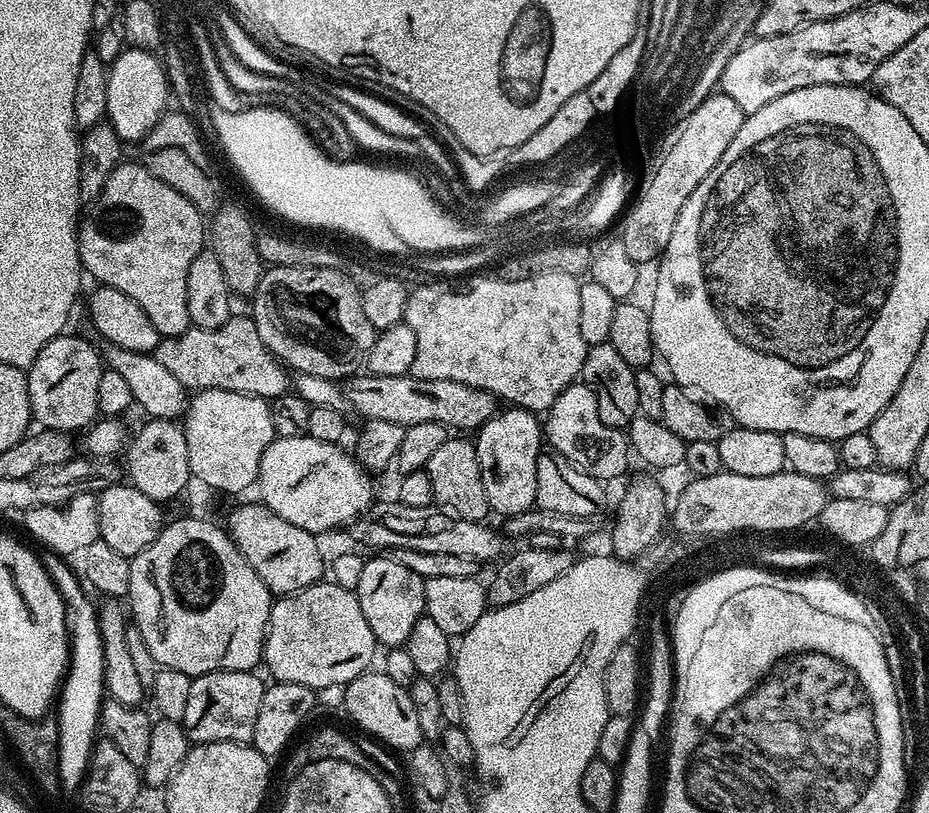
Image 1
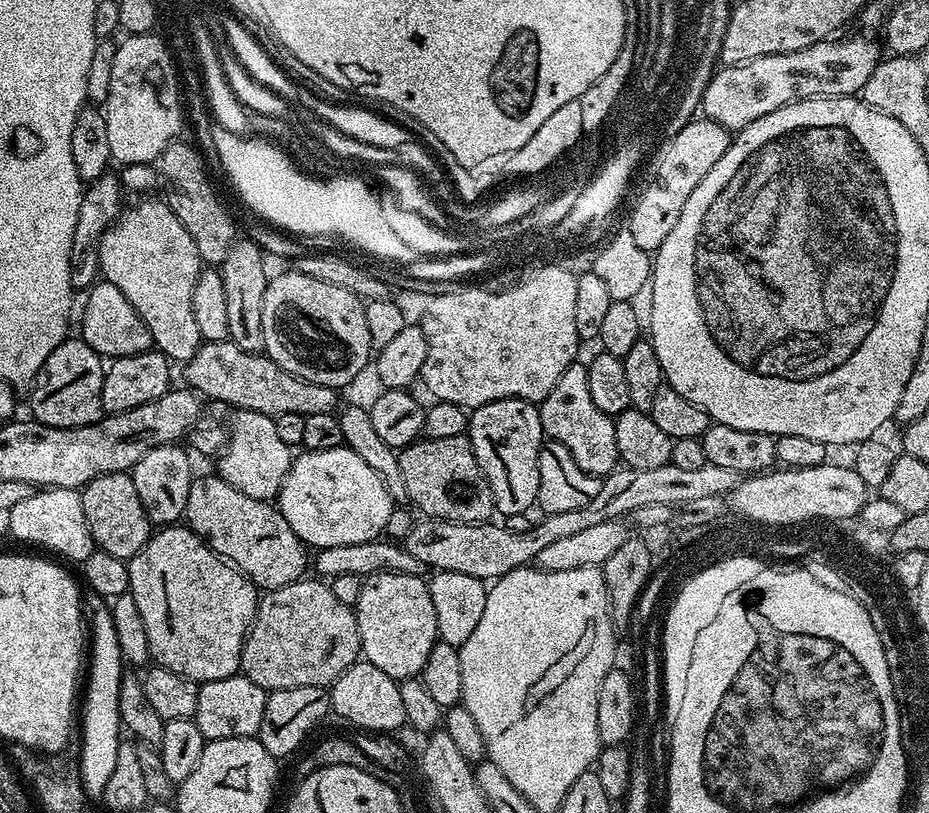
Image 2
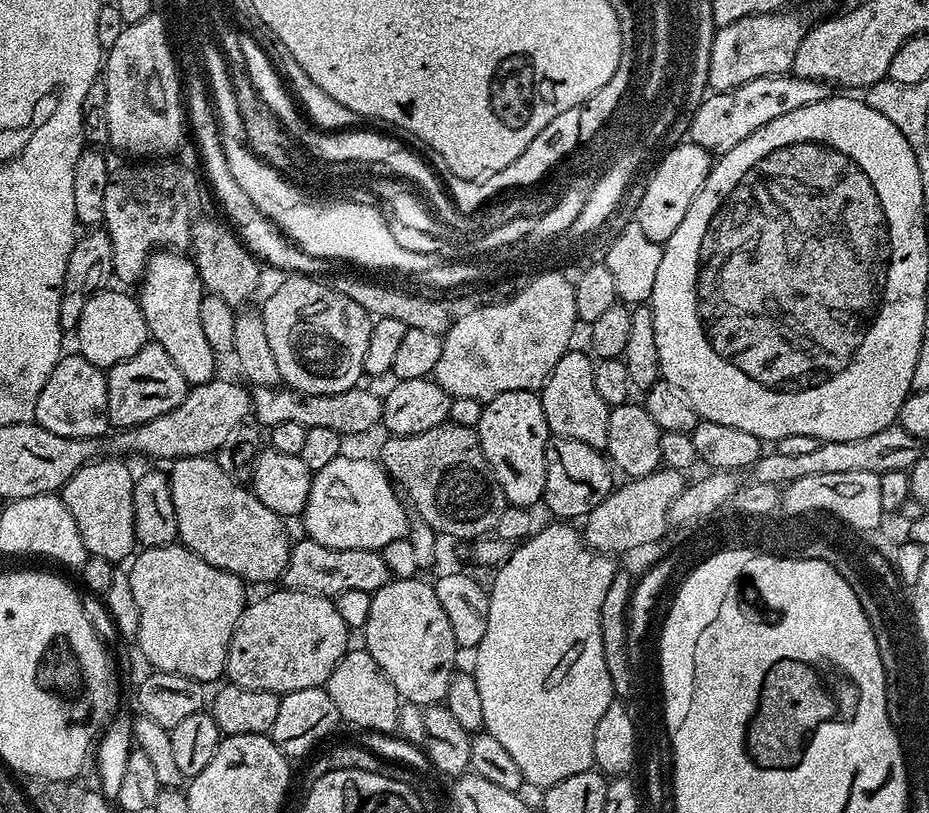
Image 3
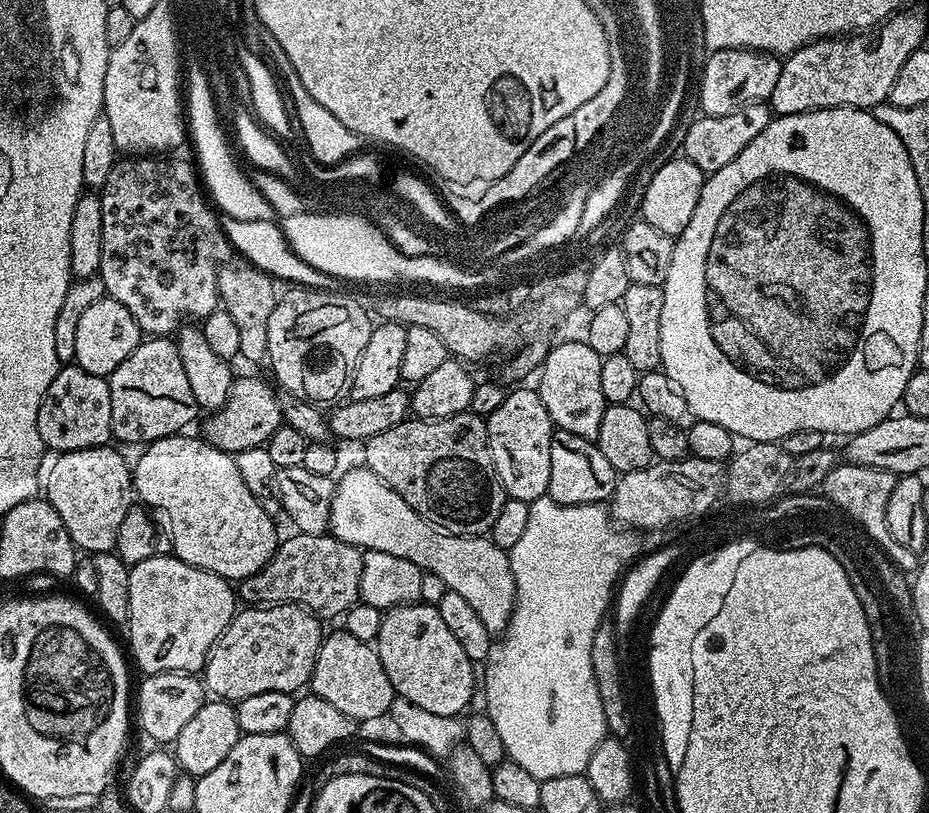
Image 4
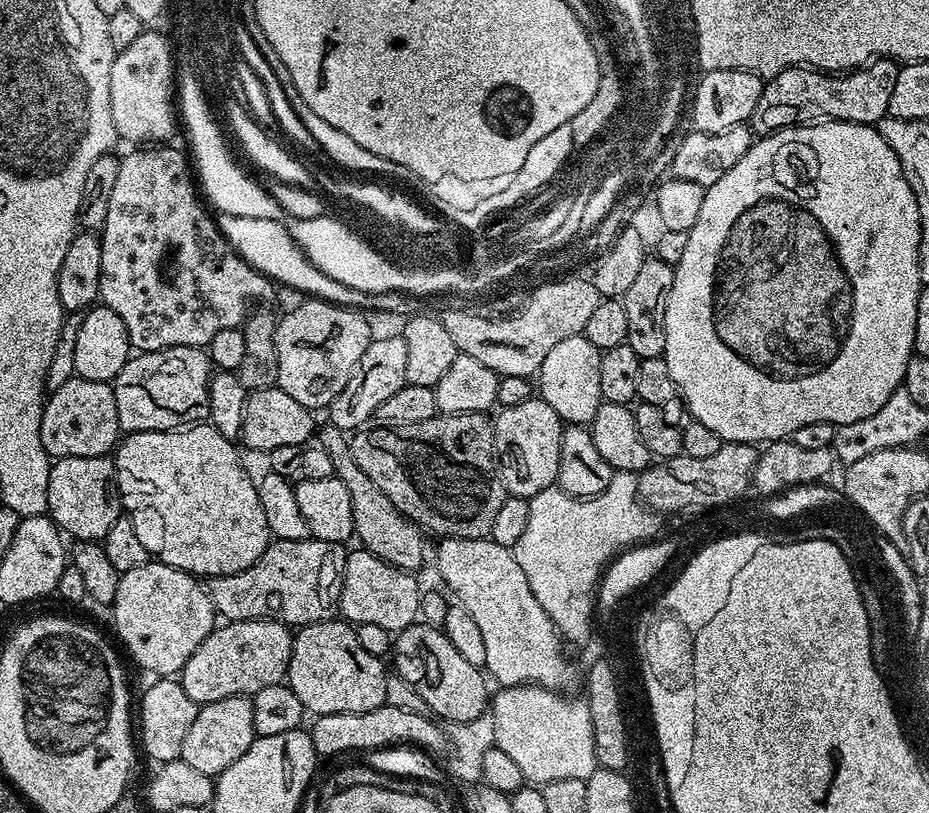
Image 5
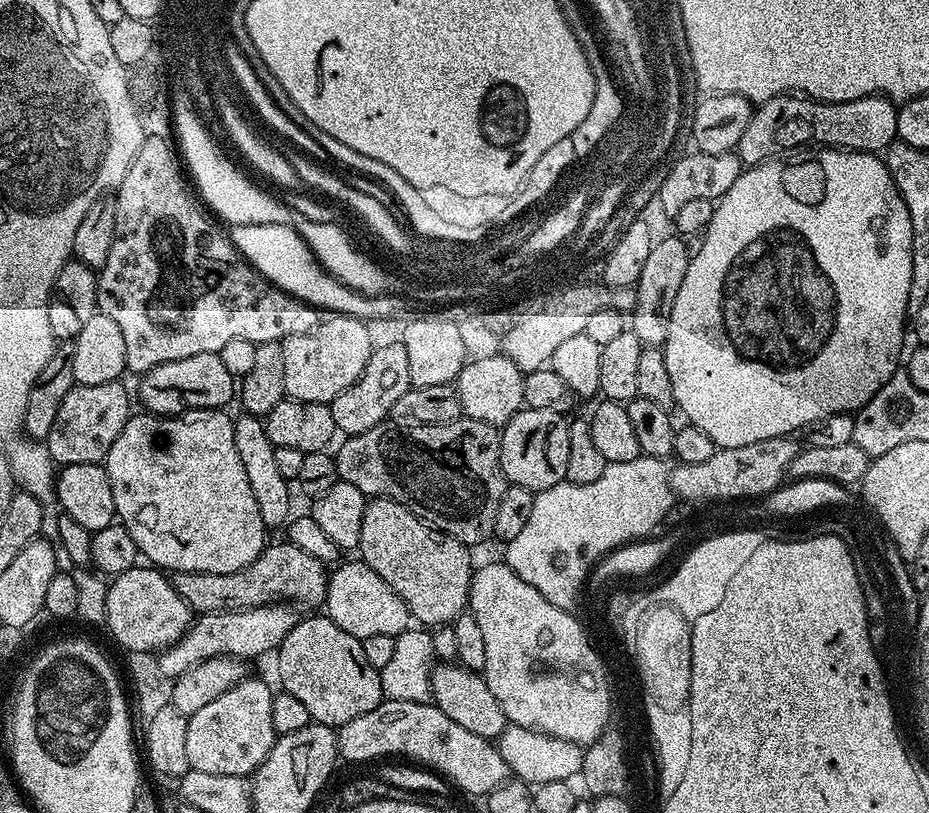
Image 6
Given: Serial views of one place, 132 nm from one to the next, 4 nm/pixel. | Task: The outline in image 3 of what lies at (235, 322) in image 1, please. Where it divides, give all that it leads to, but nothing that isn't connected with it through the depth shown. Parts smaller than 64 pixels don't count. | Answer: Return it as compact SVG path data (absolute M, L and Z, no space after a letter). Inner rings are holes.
M256 386L251 389L252 412L265 426L298 422L303 428L326 426L345 438L360 436L382 421L383 399L365 386L342 390L342 394L306 394L287 386Z

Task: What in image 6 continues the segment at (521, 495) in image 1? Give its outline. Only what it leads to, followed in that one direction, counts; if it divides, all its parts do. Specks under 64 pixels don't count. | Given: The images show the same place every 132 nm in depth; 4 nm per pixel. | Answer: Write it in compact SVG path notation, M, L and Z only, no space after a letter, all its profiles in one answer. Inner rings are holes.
M523 407L516 412L500 432L500 465L505 481L529 488L534 493L565 483L566 461L570 458L568 425L569 421L555 408L534 410Z

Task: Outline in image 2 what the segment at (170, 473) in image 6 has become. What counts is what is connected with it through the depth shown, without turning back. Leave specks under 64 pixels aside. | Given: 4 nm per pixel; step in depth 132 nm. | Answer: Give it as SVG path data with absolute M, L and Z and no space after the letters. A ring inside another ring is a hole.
M218 474L197 475L190 486L183 514L187 527L197 532L205 542L228 563L244 573L257 589L281 588L301 579L310 560L304 557L306 545L294 534L280 510L269 501L250 498L242 490L234 490Z

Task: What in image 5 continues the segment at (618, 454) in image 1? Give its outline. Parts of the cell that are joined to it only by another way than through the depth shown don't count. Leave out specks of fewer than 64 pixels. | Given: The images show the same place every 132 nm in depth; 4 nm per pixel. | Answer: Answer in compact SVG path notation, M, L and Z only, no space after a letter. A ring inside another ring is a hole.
M583 334L558 342L550 349L550 354L546 354L546 362L542 362L538 373L538 396L548 403L550 410L554 410L565 425L588 426L594 414L598 414L598 406L602 403L602 385L598 375L601 355L601 349L594 347Z

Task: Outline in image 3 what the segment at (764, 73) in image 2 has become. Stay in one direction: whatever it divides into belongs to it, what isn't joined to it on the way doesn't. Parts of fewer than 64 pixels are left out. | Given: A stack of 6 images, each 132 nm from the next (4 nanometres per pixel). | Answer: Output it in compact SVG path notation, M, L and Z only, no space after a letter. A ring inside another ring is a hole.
M785 74L754 78L754 82L746 82L737 88L712 92L705 95L693 114L686 133L687 139L717 157L725 156L730 150L734 150L734 146L738 146L738 142L750 138L754 130L766 126L766 122L774 122L774 118L782 118L782 114L790 114L790 110L827 100L830 95L828 88L829 85L822 80Z

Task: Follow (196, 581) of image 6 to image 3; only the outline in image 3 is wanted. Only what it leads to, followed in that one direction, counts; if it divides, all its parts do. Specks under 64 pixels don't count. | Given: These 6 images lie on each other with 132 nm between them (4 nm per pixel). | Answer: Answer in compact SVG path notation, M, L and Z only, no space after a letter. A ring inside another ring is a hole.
M301 538L288 549L282 584L293 592L313 592L334 598L342 590L366 590L374 593L388 583L390 573L383 555L374 549L330 549L309 538Z

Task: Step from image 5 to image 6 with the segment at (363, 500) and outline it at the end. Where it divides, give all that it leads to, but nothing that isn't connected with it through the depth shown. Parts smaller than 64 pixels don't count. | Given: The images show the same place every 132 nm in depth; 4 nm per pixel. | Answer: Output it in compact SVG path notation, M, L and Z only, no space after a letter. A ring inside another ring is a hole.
M385 496L369 499L364 505L359 559L368 564L386 586L395 590L417 625L448 626L465 615L474 571L468 552L471 552L469 545L452 536L441 539L409 508Z

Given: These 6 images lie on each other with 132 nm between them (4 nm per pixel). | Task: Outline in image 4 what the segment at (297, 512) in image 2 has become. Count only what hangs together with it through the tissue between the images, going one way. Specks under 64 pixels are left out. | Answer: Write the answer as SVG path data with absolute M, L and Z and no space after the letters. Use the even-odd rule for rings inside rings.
M359 466L345 472L337 479L335 494L331 502L331 522L329 533L348 545L365 551L374 551L397 555L417 564L424 572L433 572L446 582L449 592L462 594L474 610L478 610L478 618L482 618L486 630L493 634L503 633L512 610L516 607L516 579L508 561L508 552L499 548L487 535L482 536L454 536L442 534L441 529L423 519L407 506L402 496L391 490L376 474L367 468Z

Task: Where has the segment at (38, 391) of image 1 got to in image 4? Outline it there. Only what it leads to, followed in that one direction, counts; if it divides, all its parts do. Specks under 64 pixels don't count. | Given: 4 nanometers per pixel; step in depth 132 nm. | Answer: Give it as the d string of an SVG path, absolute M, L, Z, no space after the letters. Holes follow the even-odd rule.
M75 366L61 367L54 382L50 382L50 390L46 390L42 398L42 406L38 410L38 434L42 434L45 449L52 451L53 448L53 453L56 454L108 444L112 440L112 419L110 418L110 386L107 379Z

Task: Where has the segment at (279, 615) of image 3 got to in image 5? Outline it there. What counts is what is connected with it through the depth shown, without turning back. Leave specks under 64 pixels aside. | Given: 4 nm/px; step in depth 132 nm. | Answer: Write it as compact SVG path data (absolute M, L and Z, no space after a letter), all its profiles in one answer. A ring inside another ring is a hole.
M229 620L212 629L212 633L204 639L202 646L190 654L186 666L178 673L182 690L198 706L210 702L222 702L222 698L246 696L251 698L265 686L281 683L288 675L290 658L292 657L293 629L280 620Z

